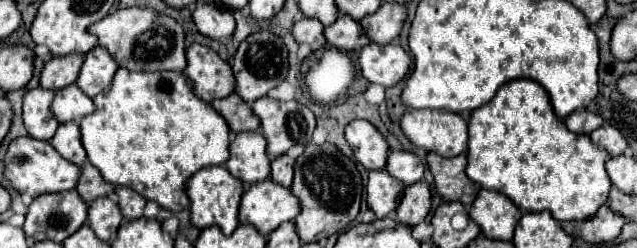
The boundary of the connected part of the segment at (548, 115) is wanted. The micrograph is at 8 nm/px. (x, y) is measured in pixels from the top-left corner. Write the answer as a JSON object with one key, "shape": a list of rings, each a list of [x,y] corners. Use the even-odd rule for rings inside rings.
{"shape":[[[515,79],[505,83],[487,105],[471,113],[467,157],[469,179],[485,189],[505,193],[519,205],[523,213],[537,213],[547,209],[557,221],[583,221],[593,217],[593,213],[605,205],[611,191],[611,181],[605,169],[605,161],[611,159],[611,155],[603,147],[593,145],[589,135],[569,131],[565,123],[553,113],[545,89],[533,79]]]}

